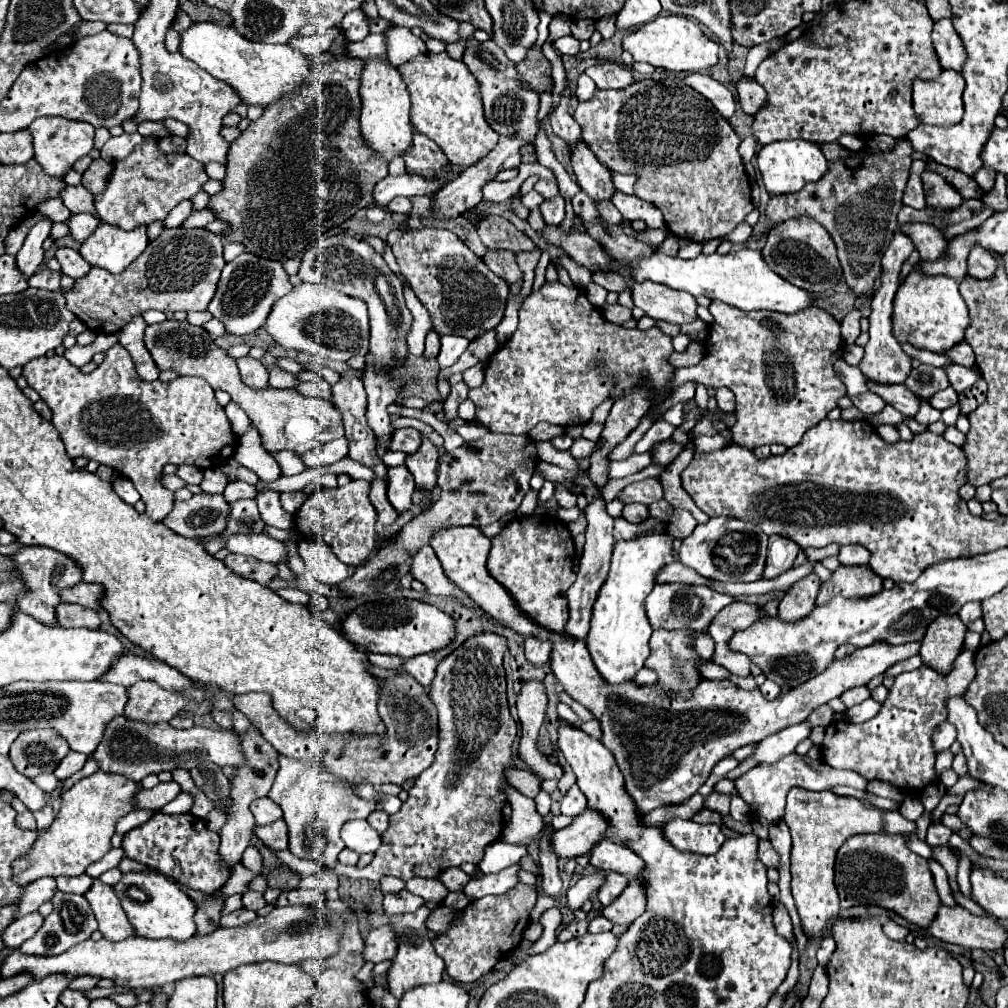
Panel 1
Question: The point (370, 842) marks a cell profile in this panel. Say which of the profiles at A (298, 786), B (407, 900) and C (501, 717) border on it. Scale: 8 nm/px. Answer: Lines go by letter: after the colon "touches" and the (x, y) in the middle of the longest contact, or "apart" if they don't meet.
A: touches (343, 825)
B: apart
C: touches (380, 844)

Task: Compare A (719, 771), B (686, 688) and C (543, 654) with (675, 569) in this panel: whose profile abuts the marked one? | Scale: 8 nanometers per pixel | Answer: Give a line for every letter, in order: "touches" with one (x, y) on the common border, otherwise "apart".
A: apart
B: apart
C: apart

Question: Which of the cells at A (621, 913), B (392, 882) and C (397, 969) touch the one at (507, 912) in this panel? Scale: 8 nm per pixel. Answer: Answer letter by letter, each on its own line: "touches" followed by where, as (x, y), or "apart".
A: apart
B: apart
C: touches (438, 954)

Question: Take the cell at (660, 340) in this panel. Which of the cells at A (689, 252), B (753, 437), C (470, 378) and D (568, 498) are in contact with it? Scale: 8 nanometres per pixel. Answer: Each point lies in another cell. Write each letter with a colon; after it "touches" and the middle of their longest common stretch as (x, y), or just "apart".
A: apart
B: touches (673, 378)
C: touches (482, 380)
D: apart

